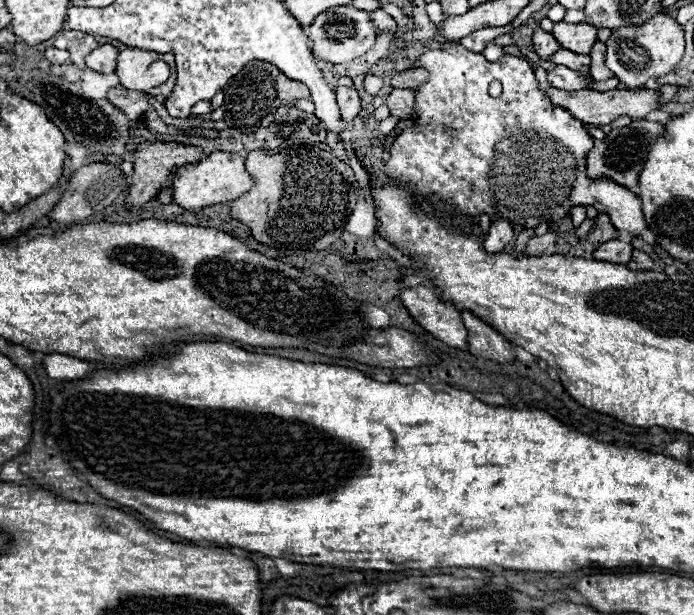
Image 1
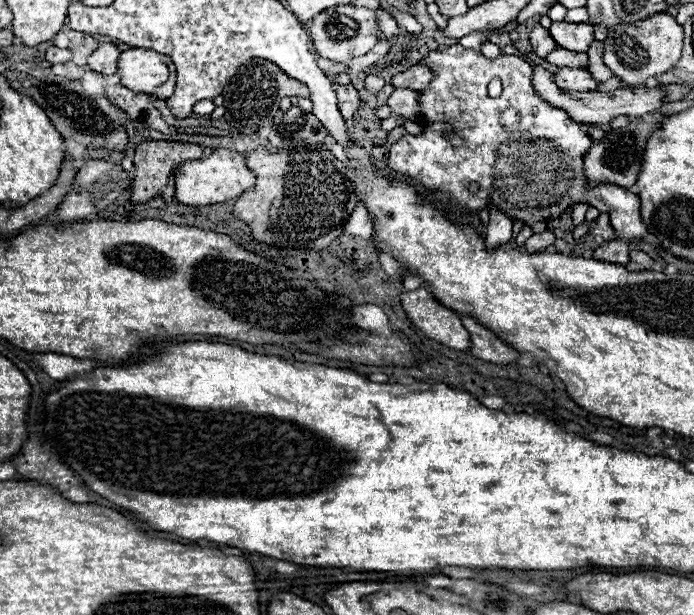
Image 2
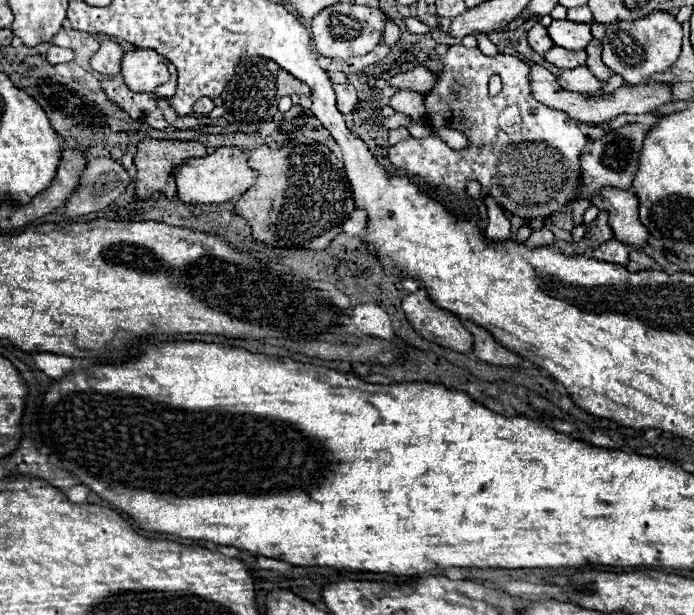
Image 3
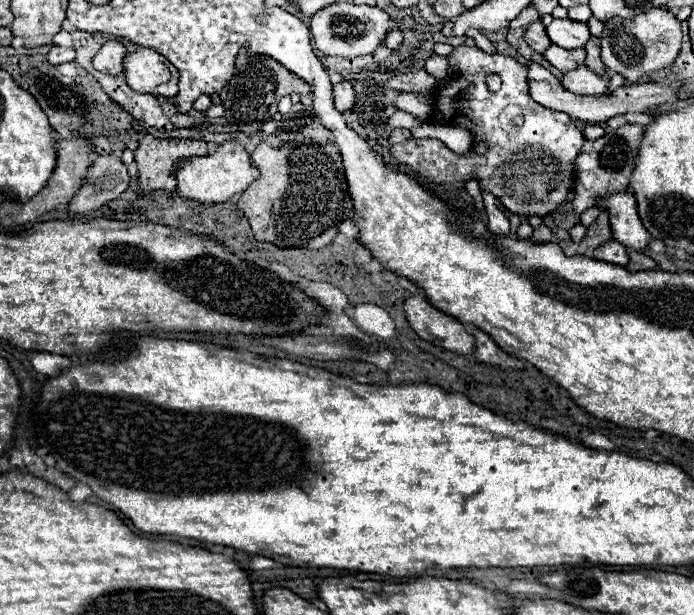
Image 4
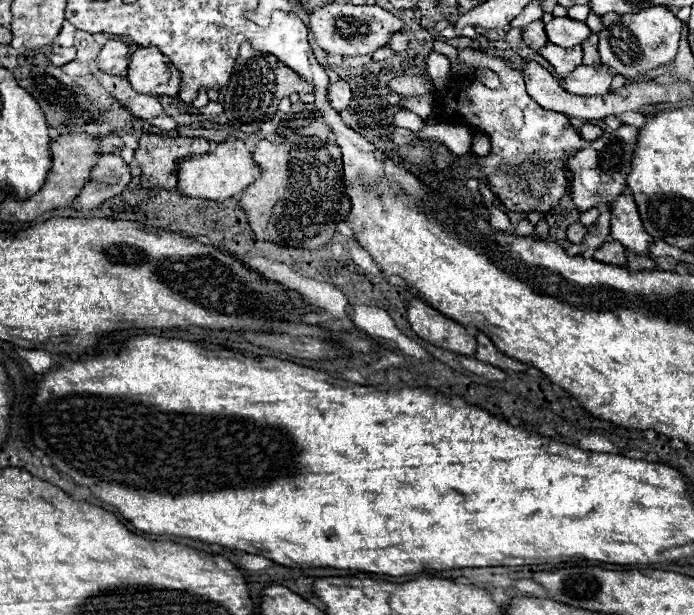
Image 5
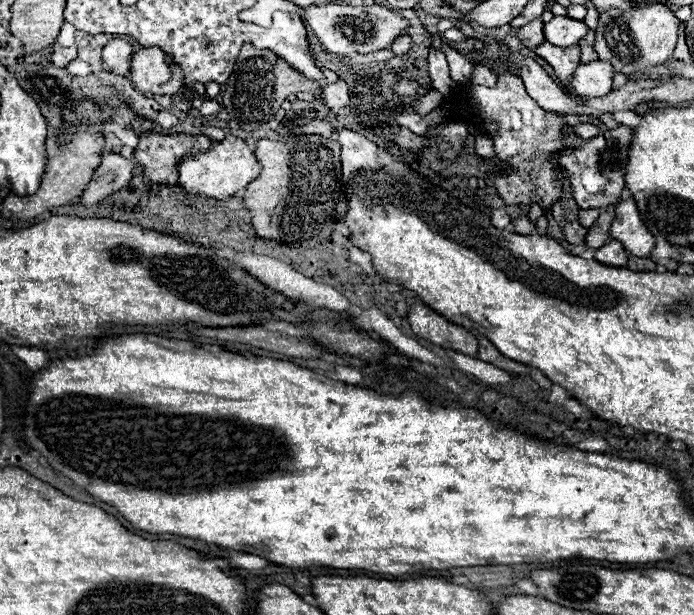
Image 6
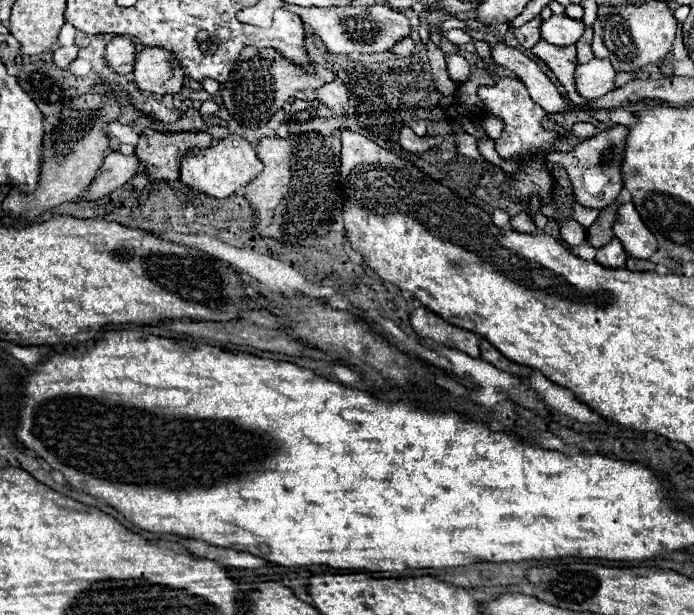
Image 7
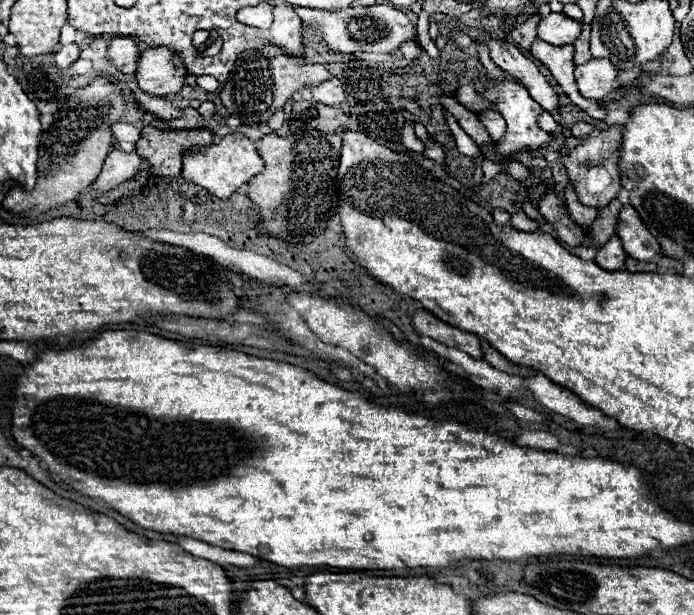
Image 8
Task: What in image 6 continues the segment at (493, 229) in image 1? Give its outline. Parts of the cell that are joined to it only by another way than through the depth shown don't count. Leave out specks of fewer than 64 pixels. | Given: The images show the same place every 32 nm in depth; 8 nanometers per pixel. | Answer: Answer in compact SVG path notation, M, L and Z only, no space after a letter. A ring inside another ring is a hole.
M494 208L492 210L492 224L500 230L508 228L510 226L510 216L506 214L506 210L500 210L500 208Z

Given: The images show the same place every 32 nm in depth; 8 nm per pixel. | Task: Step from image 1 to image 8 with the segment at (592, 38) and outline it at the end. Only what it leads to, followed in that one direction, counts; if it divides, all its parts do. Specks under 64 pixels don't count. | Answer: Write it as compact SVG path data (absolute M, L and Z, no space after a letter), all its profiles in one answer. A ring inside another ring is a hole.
M550 12L548 16L540 18L538 26L536 26L536 34L540 40L554 44L554 46L564 46L564 44L572 44L572 40L576 40L576 36L580 34L582 24L564 16L564 14L556 14Z

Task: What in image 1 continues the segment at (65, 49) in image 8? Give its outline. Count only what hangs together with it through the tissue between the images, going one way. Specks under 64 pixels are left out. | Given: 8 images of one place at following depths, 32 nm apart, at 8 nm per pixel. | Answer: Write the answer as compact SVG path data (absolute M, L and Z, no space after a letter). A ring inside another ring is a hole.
M46 48L44 58L52 64L64 64L70 58L70 52L68 50L58 50L58 48Z

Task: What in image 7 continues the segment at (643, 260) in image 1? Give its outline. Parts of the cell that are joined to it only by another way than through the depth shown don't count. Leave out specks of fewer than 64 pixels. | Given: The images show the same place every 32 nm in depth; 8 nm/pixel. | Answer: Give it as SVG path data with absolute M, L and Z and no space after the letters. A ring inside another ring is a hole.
M628 256L626 268L630 272L650 272L650 270L656 270L656 264L654 262L648 262L648 260L636 260L636 258Z

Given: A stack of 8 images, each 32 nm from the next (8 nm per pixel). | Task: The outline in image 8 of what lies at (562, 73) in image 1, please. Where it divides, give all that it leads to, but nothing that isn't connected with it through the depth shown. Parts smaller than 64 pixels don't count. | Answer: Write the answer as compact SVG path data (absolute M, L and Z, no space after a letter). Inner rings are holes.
M588 60L582 66L576 66L574 70L580 94L584 98L600 100L608 96L610 92L620 88L620 82L616 80L618 68L610 60Z

